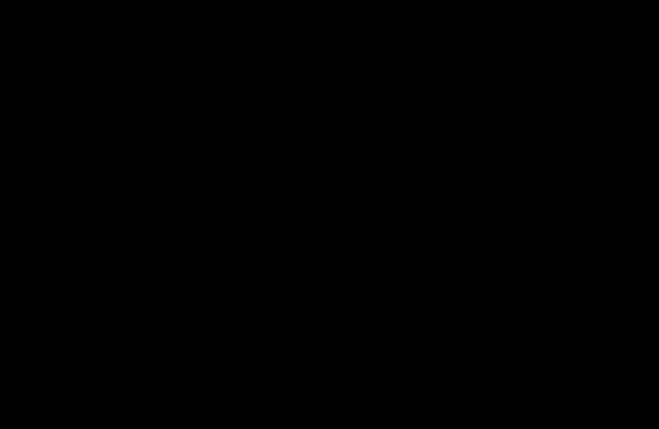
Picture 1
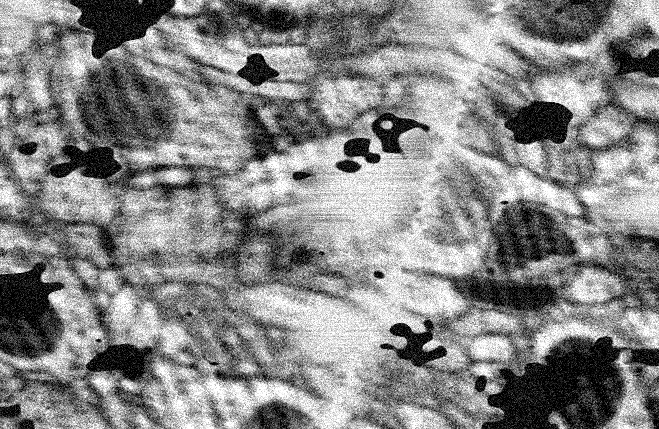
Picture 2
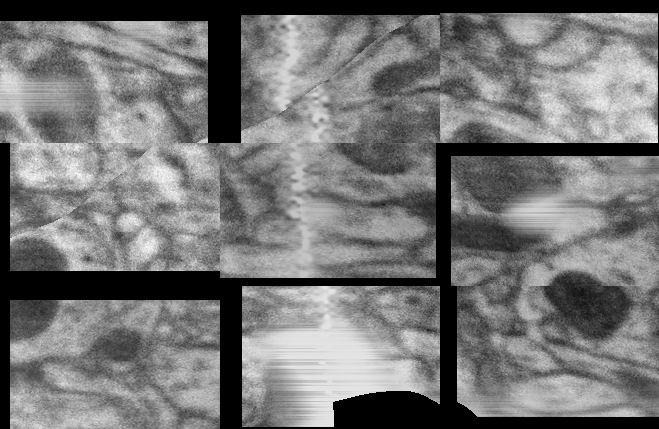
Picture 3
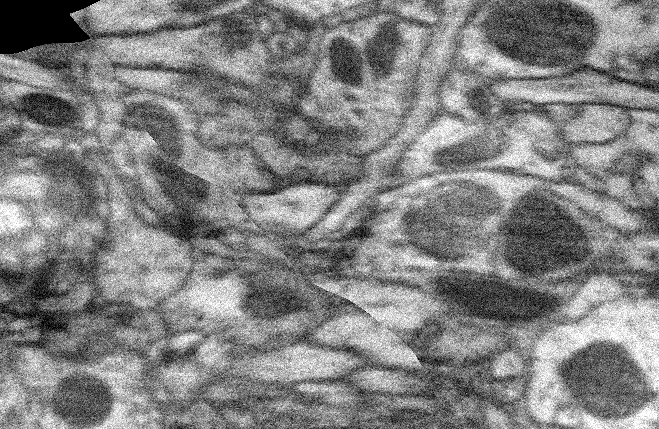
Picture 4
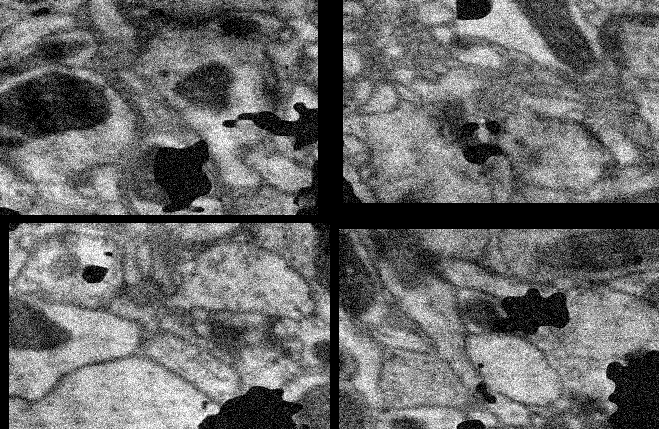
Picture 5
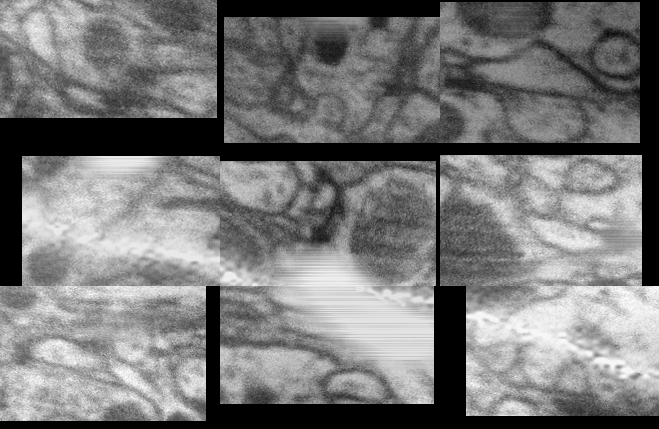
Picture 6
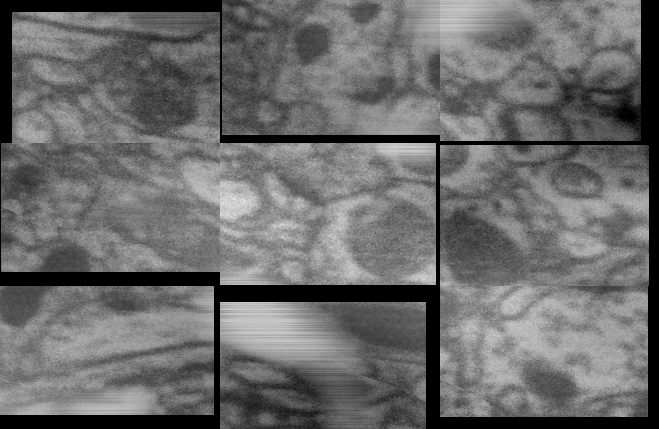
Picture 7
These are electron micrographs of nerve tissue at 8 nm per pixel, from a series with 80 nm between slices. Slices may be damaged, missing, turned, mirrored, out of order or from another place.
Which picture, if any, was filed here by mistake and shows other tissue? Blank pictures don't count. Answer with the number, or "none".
5

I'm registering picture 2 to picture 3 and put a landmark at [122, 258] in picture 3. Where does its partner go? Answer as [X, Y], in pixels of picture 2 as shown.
[110, 312]

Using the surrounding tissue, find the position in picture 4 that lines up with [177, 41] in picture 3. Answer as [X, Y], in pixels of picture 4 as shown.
[272, 75]

